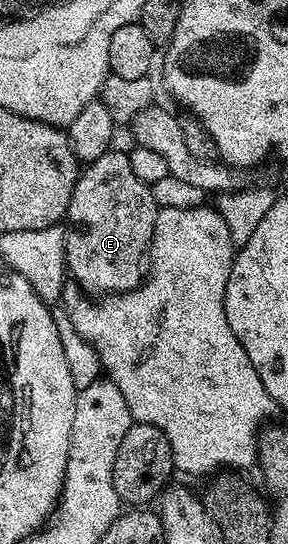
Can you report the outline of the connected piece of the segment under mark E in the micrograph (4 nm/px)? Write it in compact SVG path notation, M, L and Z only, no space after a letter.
M113 148L79 171L66 215L65 260L71 281L88 296L137 290L146 277L157 204L152 187L138 180L122 149Z

